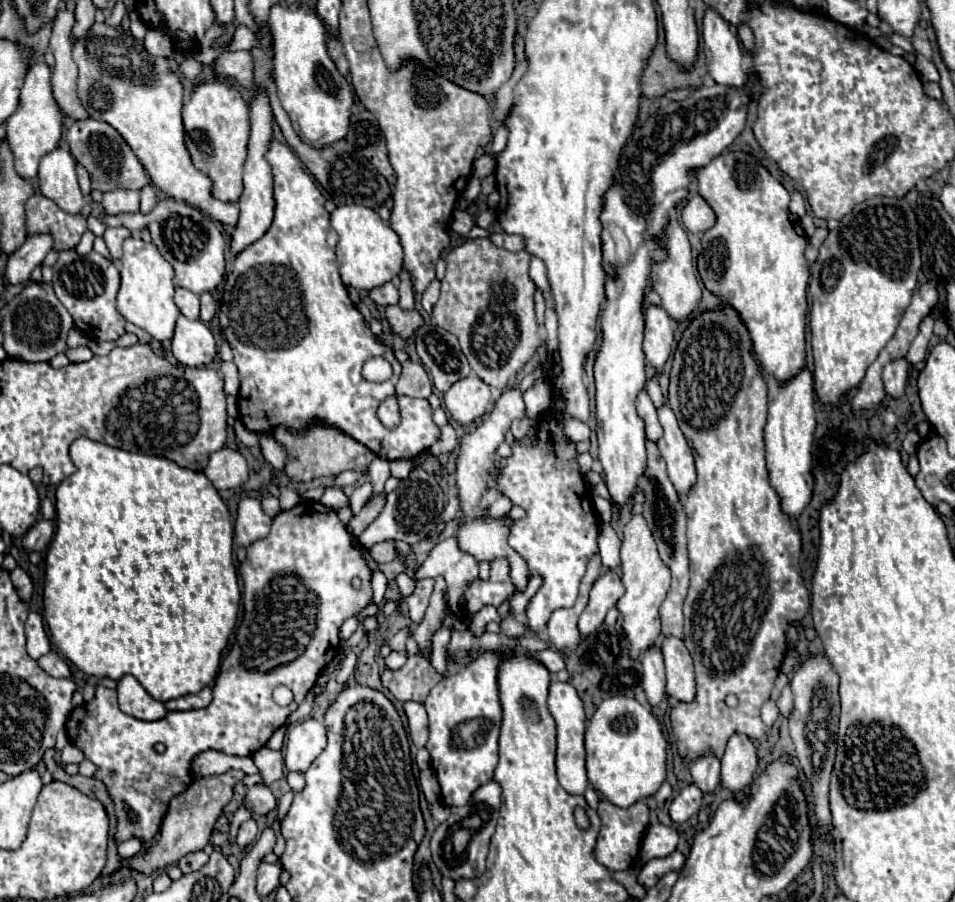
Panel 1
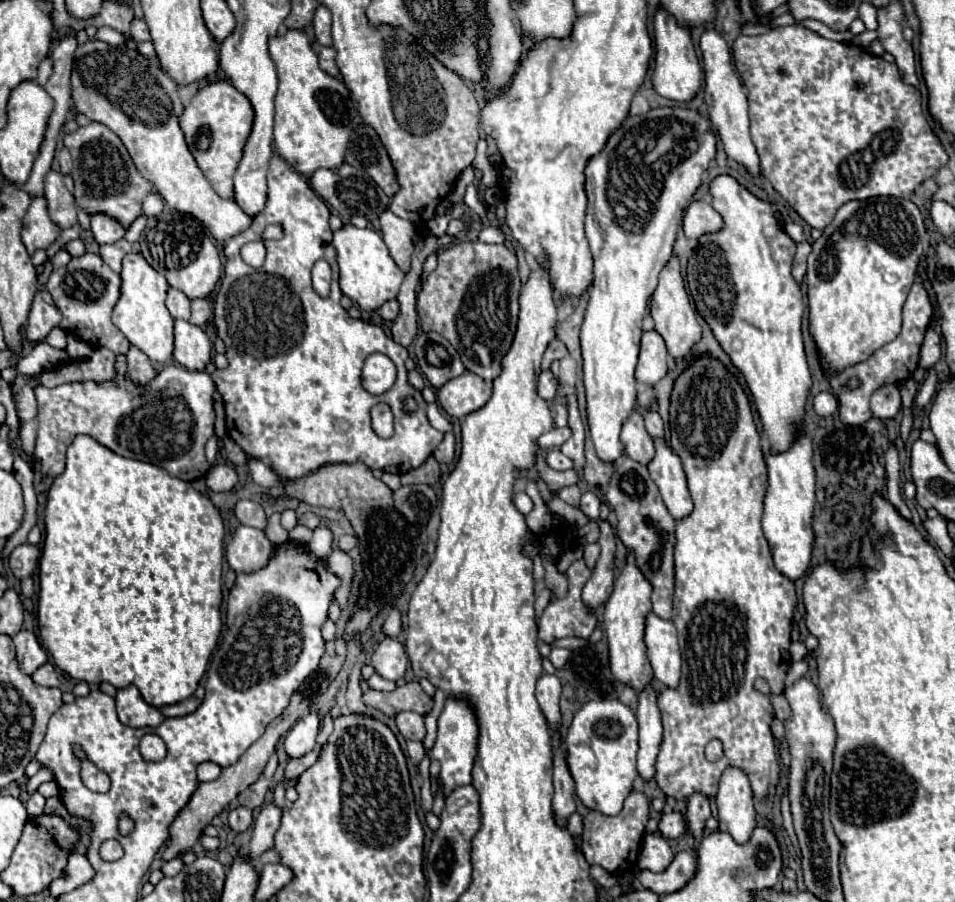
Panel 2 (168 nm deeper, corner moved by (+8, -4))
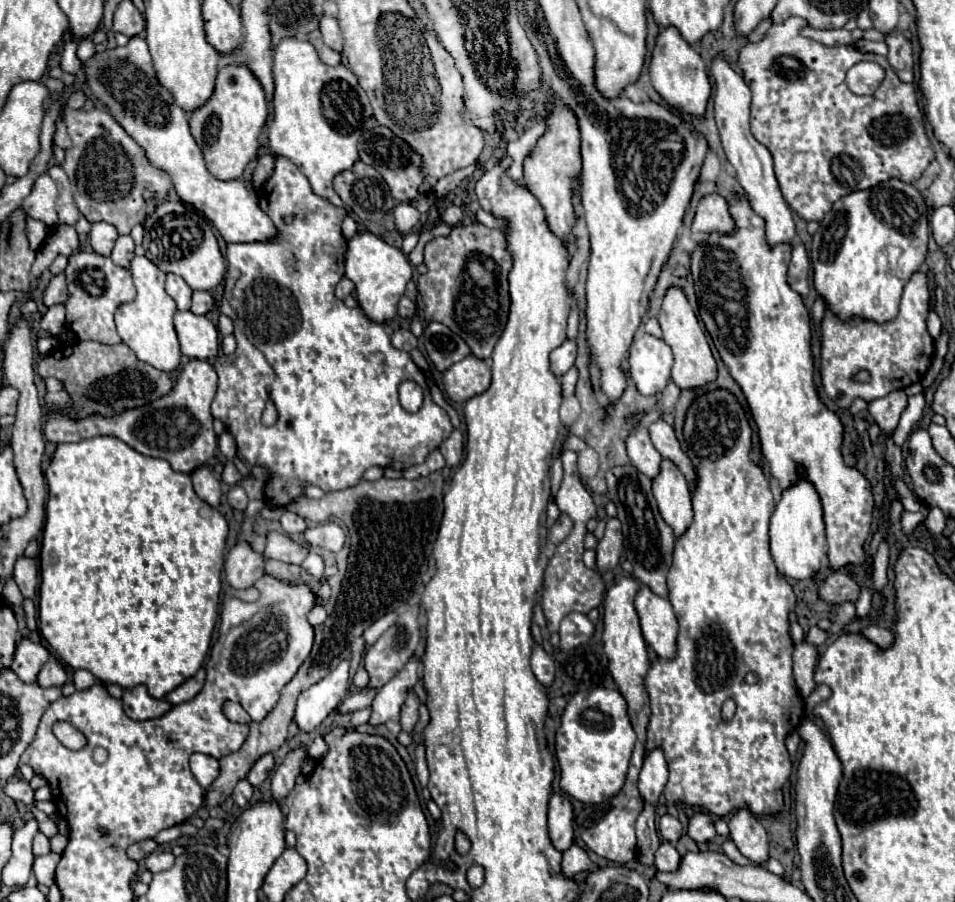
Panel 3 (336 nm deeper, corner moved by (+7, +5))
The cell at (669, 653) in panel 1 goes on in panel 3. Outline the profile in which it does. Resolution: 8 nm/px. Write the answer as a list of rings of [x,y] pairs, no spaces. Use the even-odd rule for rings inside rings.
[[[645,585],[635,597],[635,609],[641,619],[645,641],[663,659],[673,659],[677,649],[677,617],[669,599],[651,593]]]

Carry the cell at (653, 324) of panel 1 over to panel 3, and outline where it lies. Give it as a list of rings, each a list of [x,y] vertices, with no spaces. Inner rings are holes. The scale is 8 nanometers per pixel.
[[[639,333],[629,351],[629,375],[643,395],[659,395],[671,381],[671,347],[653,335]]]

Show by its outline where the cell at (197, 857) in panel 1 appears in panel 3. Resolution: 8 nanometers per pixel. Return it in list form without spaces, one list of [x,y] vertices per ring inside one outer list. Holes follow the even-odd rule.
[[[155,851],[155,853],[147,855],[147,859],[145,859],[145,865],[147,865],[147,869],[149,869],[151,873],[165,871],[165,869],[169,869],[173,863],[175,863],[175,857],[173,857],[173,853],[167,853],[167,851],[159,851],[159,853]]]

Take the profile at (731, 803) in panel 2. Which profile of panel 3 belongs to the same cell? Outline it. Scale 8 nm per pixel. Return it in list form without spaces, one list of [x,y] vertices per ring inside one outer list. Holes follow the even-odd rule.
[[[739,809],[729,817],[731,841],[737,845],[741,855],[757,865],[765,865],[769,859],[769,839],[763,825],[747,809]]]

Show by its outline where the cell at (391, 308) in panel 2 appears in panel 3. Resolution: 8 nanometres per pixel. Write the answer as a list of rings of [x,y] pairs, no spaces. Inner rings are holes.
[[[401,297],[397,311],[399,311],[399,317],[403,317],[403,319],[411,319],[411,317],[415,315],[415,303],[413,303],[409,297]]]

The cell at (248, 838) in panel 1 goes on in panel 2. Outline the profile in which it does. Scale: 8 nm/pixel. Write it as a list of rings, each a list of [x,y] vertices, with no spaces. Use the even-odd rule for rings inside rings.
[[[232,808],[230,810],[230,828],[236,834],[242,834],[252,824],[252,812],[248,808]]]

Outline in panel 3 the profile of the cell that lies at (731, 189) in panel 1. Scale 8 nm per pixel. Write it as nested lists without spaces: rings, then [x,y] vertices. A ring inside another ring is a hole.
[[[741,199],[737,205],[729,205],[729,211],[735,219],[735,231],[729,233],[729,235],[719,235],[719,233],[713,233],[709,235],[707,243],[705,245],[699,245],[691,257],[691,271],[693,271],[693,279],[695,279],[695,293],[697,293],[697,301],[699,301],[699,315],[723,359],[723,363],[727,365],[731,377],[735,379],[735,383],[741,387],[745,399],[747,399],[747,405],[751,409],[751,415],[755,419],[755,425],[757,425],[757,433],[759,433],[759,443],[761,443],[761,453],[765,457],[765,461],[769,463],[769,471],[771,475],[779,481],[781,489],[787,489],[791,487],[797,479],[799,479],[799,473],[797,469],[803,467],[803,475],[805,479],[815,487],[815,491],[819,493],[821,497],[821,503],[823,503],[823,519],[825,519],[825,533],[827,533],[827,543],[829,543],[829,551],[827,551],[827,559],[829,559],[829,567],[833,571],[841,571],[845,575],[851,575],[847,571],[847,565],[863,565],[867,561],[867,553],[863,551],[863,543],[865,539],[869,537],[869,531],[871,531],[871,519],[873,519],[873,489],[871,489],[871,483],[867,481],[867,477],[863,473],[859,473],[857,469],[853,467],[847,467],[843,463],[843,457],[841,457],[841,443],[843,443],[843,425],[841,425],[841,419],[823,405],[823,401],[819,399],[817,391],[815,391],[815,385],[813,385],[813,357],[811,357],[811,323],[809,323],[809,313],[801,301],[801,295],[795,293],[789,283],[787,283],[787,265],[789,265],[789,259],[791,259],[791,245],[777,245],[777,247],[769,247],[767,241],[765,241],[765,221],[753,213],[753,209],[749,207],[747,199]]]

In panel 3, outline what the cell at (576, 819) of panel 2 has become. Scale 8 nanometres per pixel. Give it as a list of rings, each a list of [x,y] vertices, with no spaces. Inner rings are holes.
[[[573,845],[571,849],[567,849],[563,853],[563,861],[561,861],[561,869],[563,869],[563,877],[573,877],[579,871],[593,871],[597,865],[593,865],[593,861],[587,857],[587,853]]]

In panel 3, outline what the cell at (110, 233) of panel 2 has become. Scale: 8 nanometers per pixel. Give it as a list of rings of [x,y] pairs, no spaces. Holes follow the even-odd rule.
[[[93,223],[91,233],[89,233],[89,243],[91,249],[103,257],[111,255],[111,249],[117,241],[117,229],[109,223]]]

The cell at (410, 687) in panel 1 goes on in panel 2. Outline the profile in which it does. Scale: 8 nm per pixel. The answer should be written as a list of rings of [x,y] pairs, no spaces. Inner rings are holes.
[[[416,680],[406,682],[404,686],[400,686],[392,692],[380,692],[380,690],[366,688],[364,702],[382,710],[386,716],[396,716],[398,712],[404,712],[404,710],[412,710],[412,712],[418,712],[424,716],[434,706],[434,698],[428,696]]]

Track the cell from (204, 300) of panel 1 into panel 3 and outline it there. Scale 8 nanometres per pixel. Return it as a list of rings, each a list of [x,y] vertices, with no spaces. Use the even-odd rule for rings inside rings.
[[[193,291],[191,313],[207,313],[213,307],[213,297],[207,291]]]

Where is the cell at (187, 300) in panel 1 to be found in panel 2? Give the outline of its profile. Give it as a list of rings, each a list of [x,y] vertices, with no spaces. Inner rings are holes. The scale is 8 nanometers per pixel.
[[[174,288],[168,290],[166,308],[178,320],[188,320],[190,318],[190,298],[180,290],[174,290]]]

